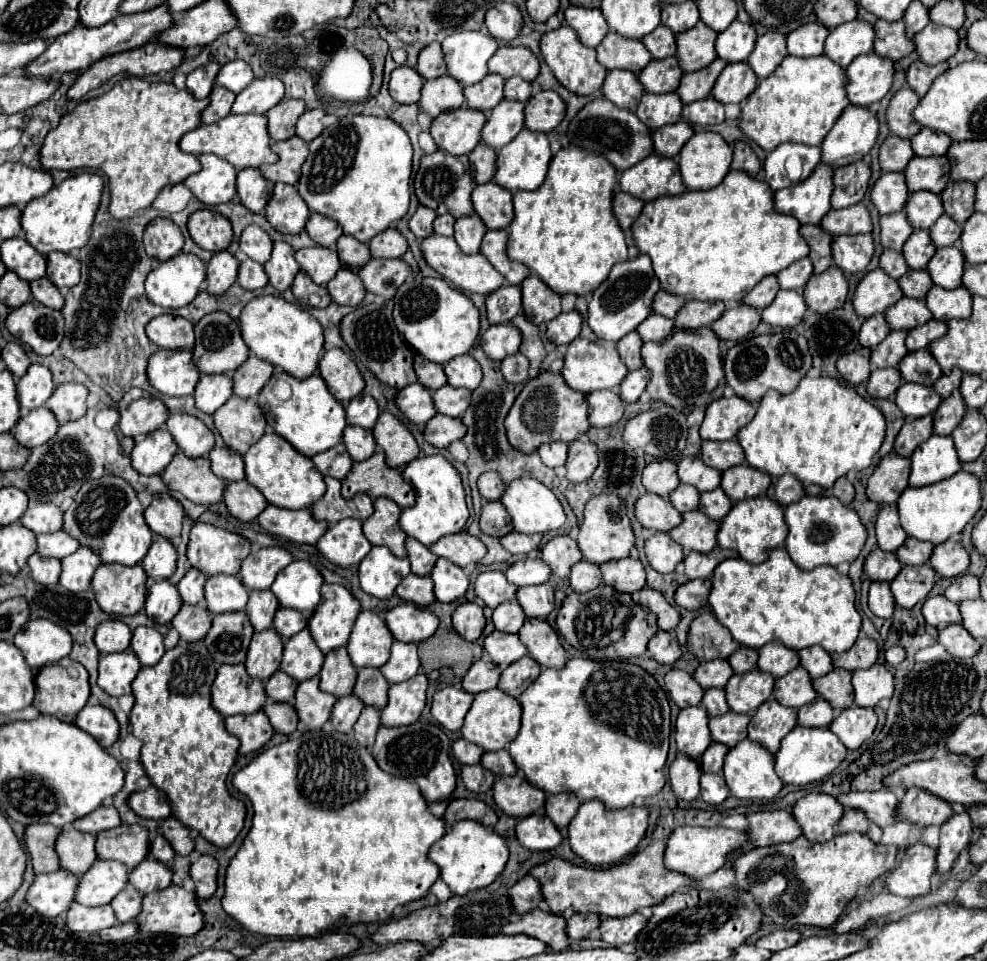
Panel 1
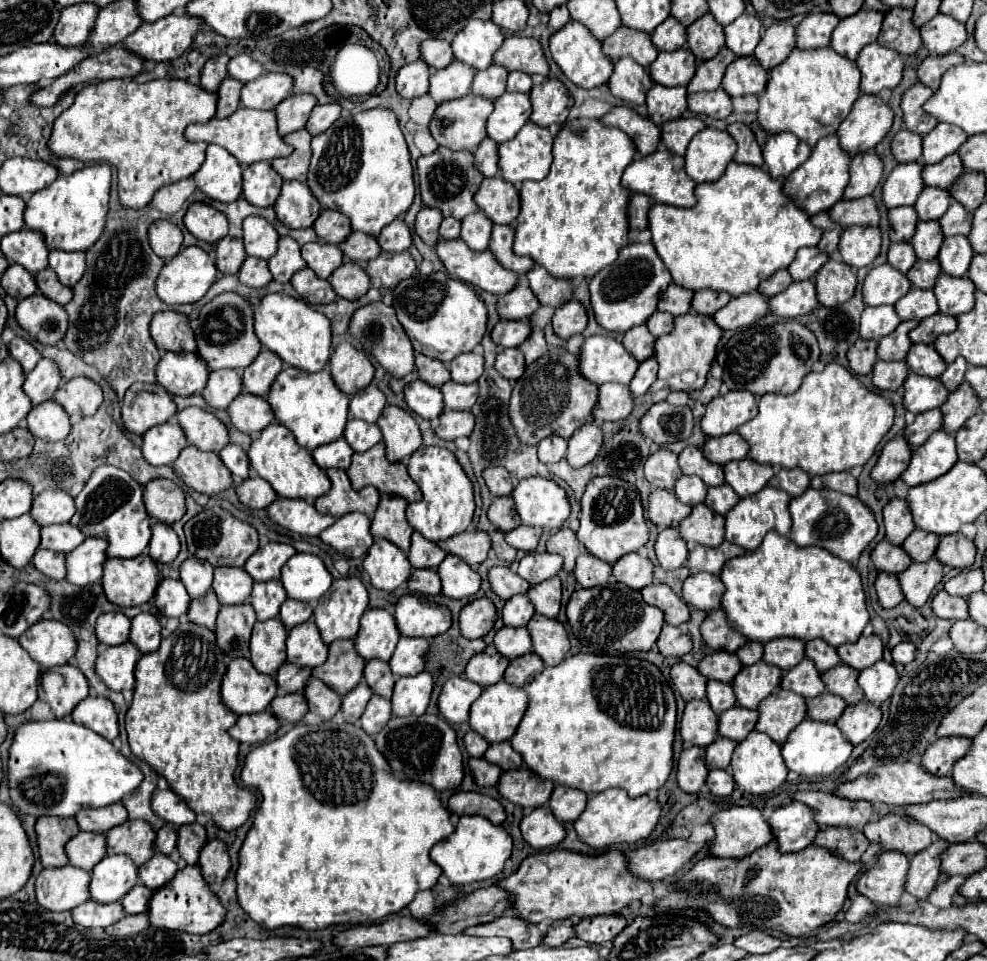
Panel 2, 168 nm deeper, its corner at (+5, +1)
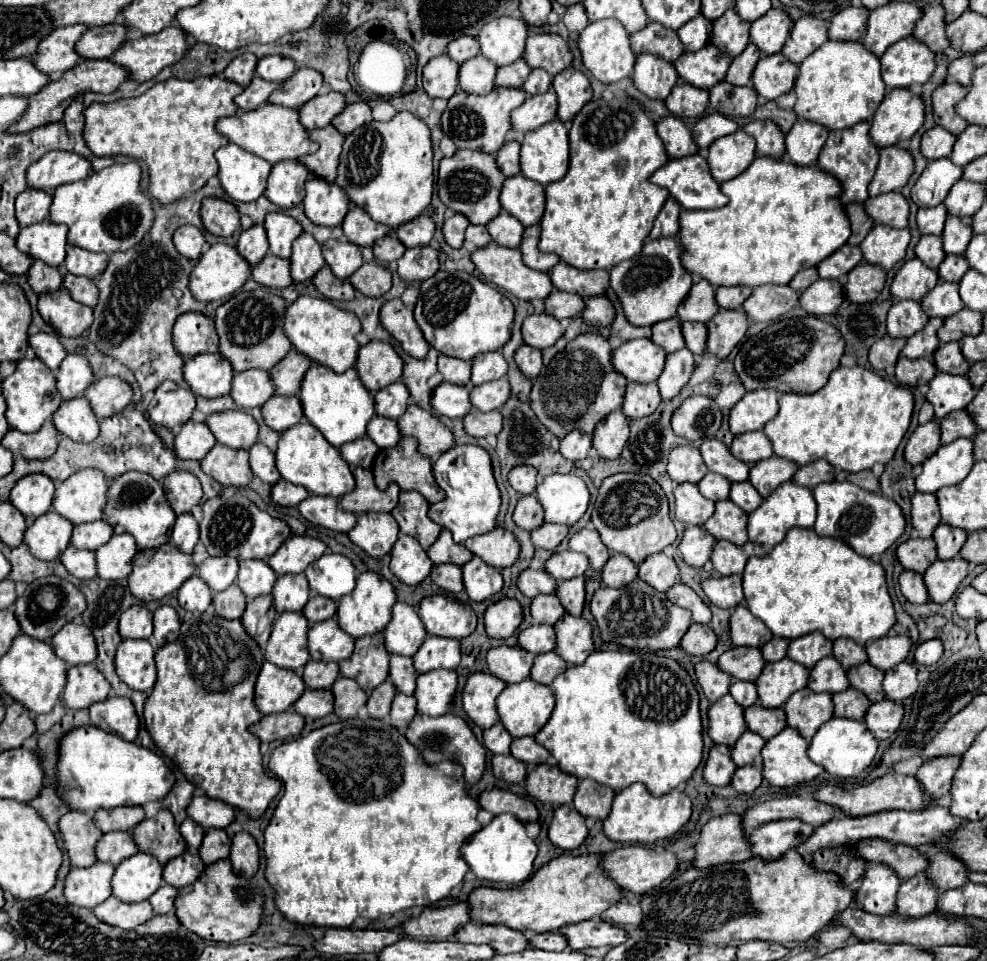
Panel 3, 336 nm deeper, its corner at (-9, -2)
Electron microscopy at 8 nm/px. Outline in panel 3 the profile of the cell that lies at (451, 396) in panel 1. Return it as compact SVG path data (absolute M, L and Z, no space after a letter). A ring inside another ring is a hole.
M506 378L486 382L486 384L474 386L470 390L472 406L480 412L490 412L490 410L502 408L502 404L508 400L508 396L510 396L510 384Z

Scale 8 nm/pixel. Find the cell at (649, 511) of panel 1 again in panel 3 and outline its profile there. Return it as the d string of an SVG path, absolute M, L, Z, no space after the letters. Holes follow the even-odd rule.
M692 482L678 484L674 488L674 496L676 496L674 514L684 524L700 526L714 514L714 502L704 498L698 492L698 486L692 484Z

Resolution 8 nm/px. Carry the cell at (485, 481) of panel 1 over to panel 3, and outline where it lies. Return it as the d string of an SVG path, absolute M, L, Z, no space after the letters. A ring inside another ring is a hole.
M516 466L516 468L510 470L508 480L518 494L532 494L536 490L536 476L538 476L536 468Z

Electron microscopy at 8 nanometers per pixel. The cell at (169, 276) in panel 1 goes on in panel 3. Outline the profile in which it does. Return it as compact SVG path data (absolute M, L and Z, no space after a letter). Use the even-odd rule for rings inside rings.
M214 244L202 256L190 276L190 290L202 302L220 300L244 286L252 266L234 246Z

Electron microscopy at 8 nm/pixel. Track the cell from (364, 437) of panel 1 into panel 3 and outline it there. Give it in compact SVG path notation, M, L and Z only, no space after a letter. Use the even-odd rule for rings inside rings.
M374 416L368 424L368 436L380 446L380 448L392 448L400 442L402 434L398 428L396 420L384 418L384 416Z

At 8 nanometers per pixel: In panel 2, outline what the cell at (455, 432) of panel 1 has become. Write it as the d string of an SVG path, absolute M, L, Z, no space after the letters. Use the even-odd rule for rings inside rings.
M444 411L440 415L440 425L434 433L440 439L454 441L456 437L468 437L474 427L474 417L470 411Z

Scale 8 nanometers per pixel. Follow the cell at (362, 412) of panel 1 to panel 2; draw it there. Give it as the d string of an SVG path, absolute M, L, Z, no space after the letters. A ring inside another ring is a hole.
M370 383L364 391L356 393L356 395L350 399L348 417L350 417L350 419L362 419L362 421L366 421L366 423L376 423L376 419L378 419L378 415L382 413L384 405L386 405L384 393Z

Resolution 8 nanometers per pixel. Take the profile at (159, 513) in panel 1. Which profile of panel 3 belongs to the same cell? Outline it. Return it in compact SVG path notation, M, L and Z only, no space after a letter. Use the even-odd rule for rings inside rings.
M170 472L164 478L164 492L176 514L186 514L202 500L202 486L190 472Z

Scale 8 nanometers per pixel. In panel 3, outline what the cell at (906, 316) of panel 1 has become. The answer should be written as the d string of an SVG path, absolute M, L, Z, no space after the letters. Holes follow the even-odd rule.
M940 282L936 284L924 298L922 298L922 308L924 312L934 318L934 316L940 316L940 318L948 318L956 312L960 312L964 308L964 302L960 300L960 294L958 294L958 288L956 284L952 282Z

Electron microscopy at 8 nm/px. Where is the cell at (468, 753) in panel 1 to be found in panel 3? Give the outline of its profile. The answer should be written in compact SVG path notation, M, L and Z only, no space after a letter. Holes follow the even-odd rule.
M494 724L492 728L484 730L484 746L492 754L508 754L508 744L512 744L512 736L502 724Z

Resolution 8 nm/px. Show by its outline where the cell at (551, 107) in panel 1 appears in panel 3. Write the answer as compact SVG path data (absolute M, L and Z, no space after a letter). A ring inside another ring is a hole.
M566 68L554 76L552 88L558 94L558 118L562 122L572 120L576 112L592 98L592 86L586 74Z

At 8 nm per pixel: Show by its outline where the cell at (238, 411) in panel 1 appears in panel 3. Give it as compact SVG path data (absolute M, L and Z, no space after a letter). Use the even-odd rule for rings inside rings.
M272 396L262 408L262 416L272 430L284 432L304 418L304 410L298 396Z

